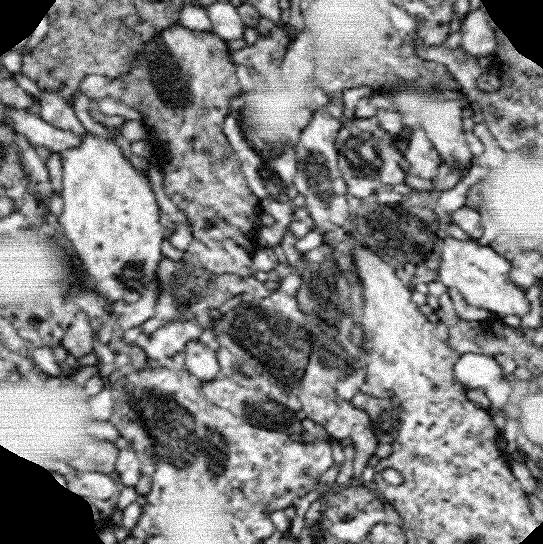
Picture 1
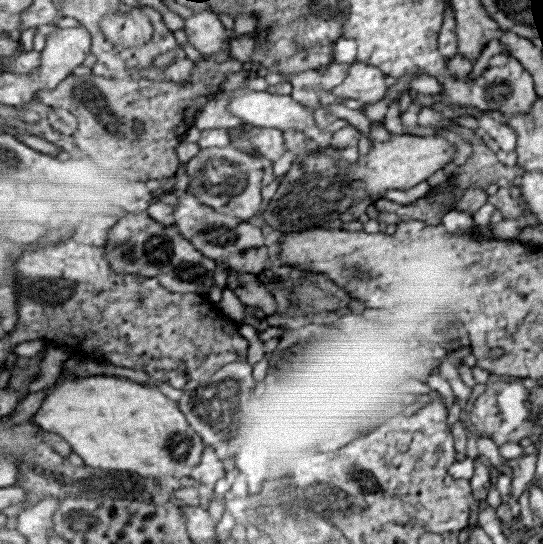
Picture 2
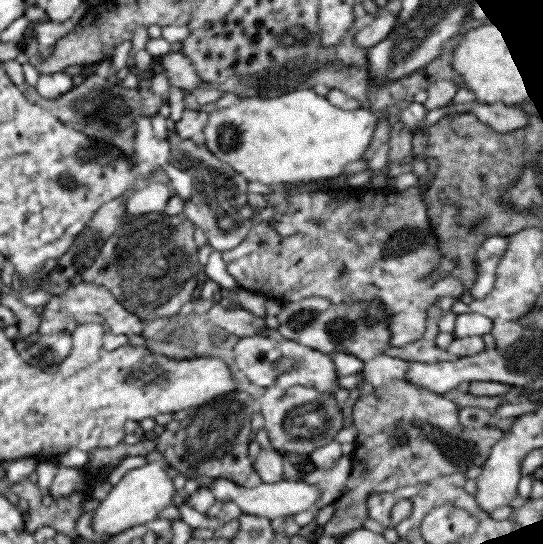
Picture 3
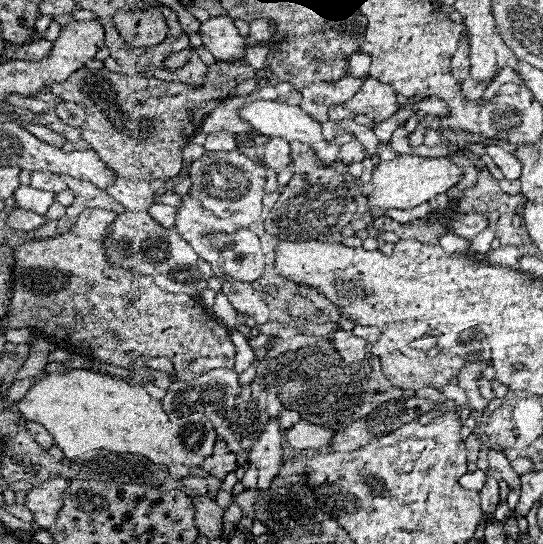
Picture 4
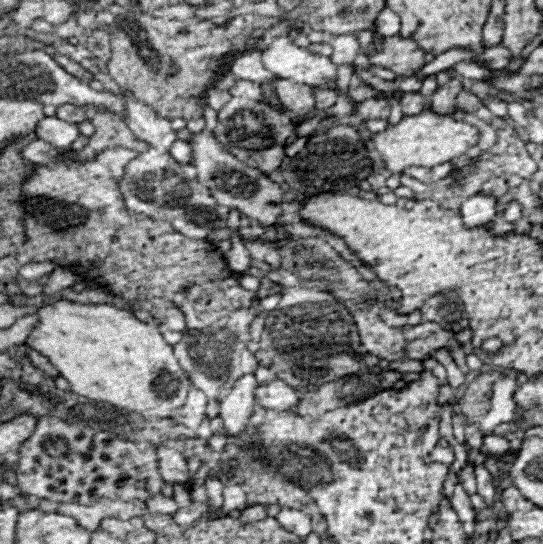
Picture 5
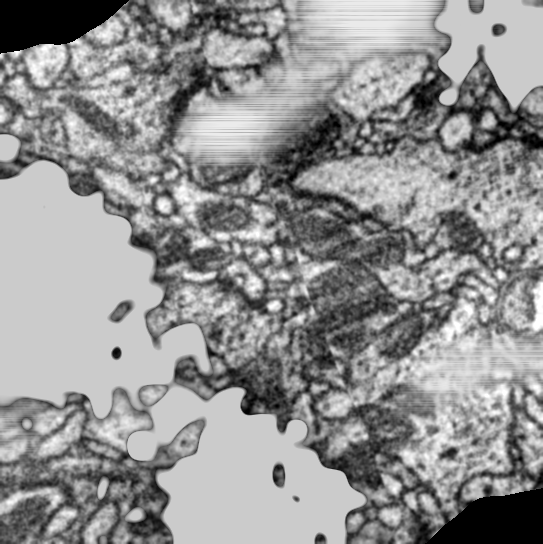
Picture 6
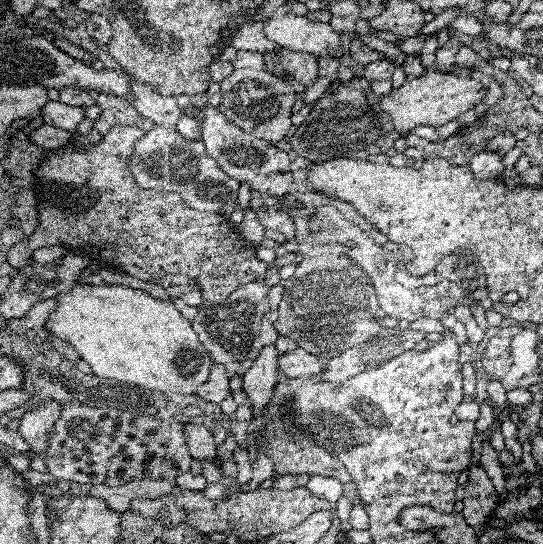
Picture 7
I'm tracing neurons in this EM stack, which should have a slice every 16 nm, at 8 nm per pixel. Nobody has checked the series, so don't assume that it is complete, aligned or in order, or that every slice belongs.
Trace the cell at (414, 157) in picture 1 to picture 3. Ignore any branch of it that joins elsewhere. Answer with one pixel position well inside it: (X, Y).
(266, 464)

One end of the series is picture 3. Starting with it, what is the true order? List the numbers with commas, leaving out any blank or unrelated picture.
3, 4, 2, 7, 5, 6, 1

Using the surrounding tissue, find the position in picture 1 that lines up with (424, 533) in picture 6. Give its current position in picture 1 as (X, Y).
(103, 524)

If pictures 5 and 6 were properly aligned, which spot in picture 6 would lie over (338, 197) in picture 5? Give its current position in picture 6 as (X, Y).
(319, 163)

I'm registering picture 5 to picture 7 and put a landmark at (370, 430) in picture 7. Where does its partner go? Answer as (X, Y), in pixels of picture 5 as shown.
(344, 467)

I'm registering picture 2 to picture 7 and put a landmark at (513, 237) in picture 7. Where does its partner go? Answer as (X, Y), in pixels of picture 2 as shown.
(491, 293)

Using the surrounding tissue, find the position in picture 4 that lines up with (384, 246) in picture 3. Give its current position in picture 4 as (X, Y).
(64, 285)

